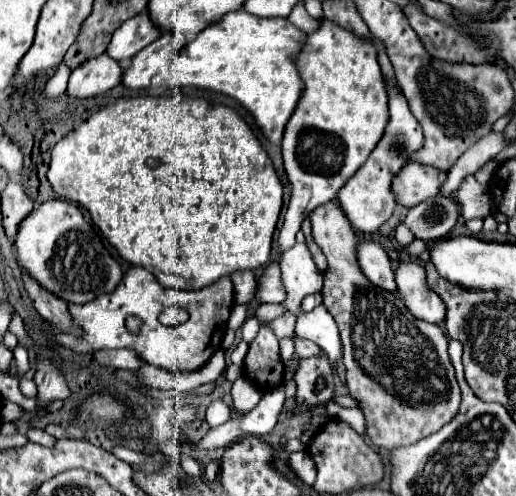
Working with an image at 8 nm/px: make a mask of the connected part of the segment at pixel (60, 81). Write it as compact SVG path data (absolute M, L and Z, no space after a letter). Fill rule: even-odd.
M59 65L59 67L57 67L55 77L51 77L51 81L47 81L47 85L45 85L45 89L43 89L43 97L45 97L47 101L57 99L59 95L65 93L69 73L71 73L71 69L69 69L67 65Z

